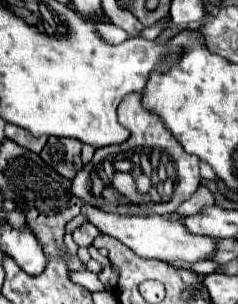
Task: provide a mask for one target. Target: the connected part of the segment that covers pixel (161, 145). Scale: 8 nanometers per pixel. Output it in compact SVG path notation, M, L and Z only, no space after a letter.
M135 92L135 94L129 94L121 100L119 104L119 110L117 110L117 116L119 116L119 122L131 130L131 136L127 142L119 144L119 146L107 146L107 148L99 148L95 150L95 156L91 160L91 166L85 166L81 170L81 174L89 176L91 174L91 168L95 168L97 164L101 164L103 160L115 160L117 156L137 156L137 158L151 158L151 166L157 166L155 170L163 172L161 174L161 184L165 184L167 180L171 182L173 186L173 192L171 196L167 198L161 198L161 214L171 214L175 212L175 208L185 202L195 190L197 186L201 184L201 174L199 174L199 158L197 156L191 156L183 150L183 146L169 134L169 130L165 130L165 124L161 122L159 116L151 114L151 112L145 112L143 110L143 102L141 102L143 94L141 92Z

